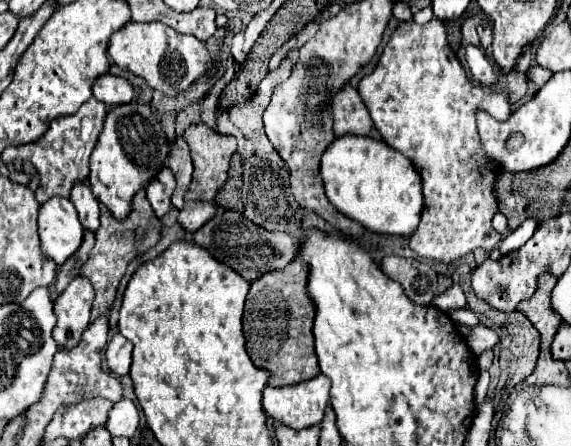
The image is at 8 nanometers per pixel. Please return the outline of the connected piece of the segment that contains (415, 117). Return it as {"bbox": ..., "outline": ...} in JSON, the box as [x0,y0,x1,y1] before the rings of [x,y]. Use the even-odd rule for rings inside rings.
{"bbox":[358,18,512,264],"outline":[[[438,18],[422,26],[414,20],[402,22],[384,46],[376,68],[360,80],[358,92],[382,140],[408,156],[422,176],[424,210],[410,248],[420,258],[442,264],[454,264],[476,248],[496,248],[502,236],[490,222],[498,204],[494,204],[492,186],[480,184],[480,164],[488,160],[480,148],[474,112],[484,108],[492,118],[508,120],[512,112],[508,94],[474,88],[448,46],[446,30]]]}

